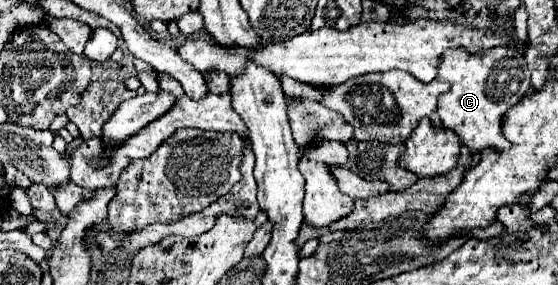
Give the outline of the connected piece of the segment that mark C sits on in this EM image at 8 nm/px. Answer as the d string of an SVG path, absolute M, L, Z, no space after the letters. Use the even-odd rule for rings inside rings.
M496 46L496 50L486 50L484 54L468 54L468 50L446 50L440 56L438 78L450 84L450 90L442 94L438 102L442 124L454 130L472 154L484 148L506 150L510 142L500 132L502 116L522 100L526 88L530 86L524 54L508 46ZM518 68L522 68L522 74Z

